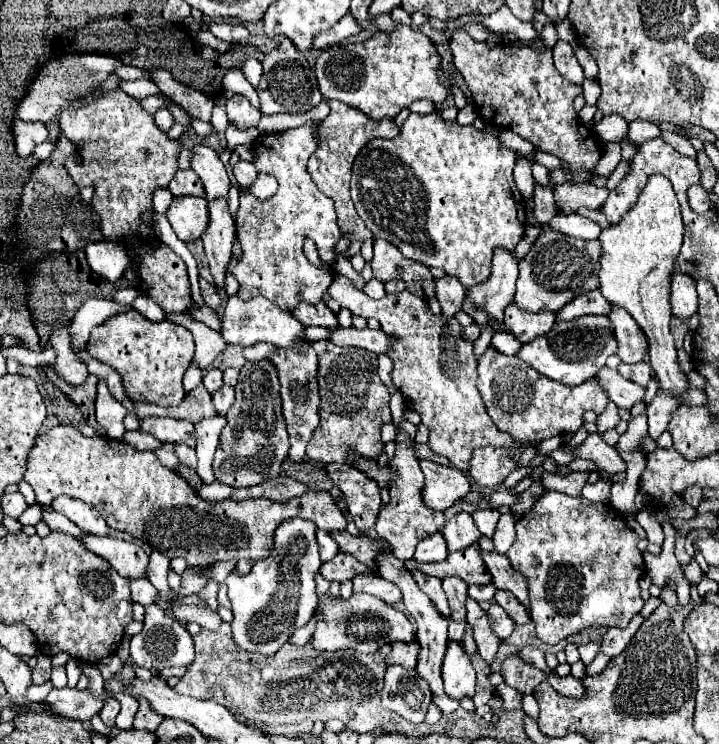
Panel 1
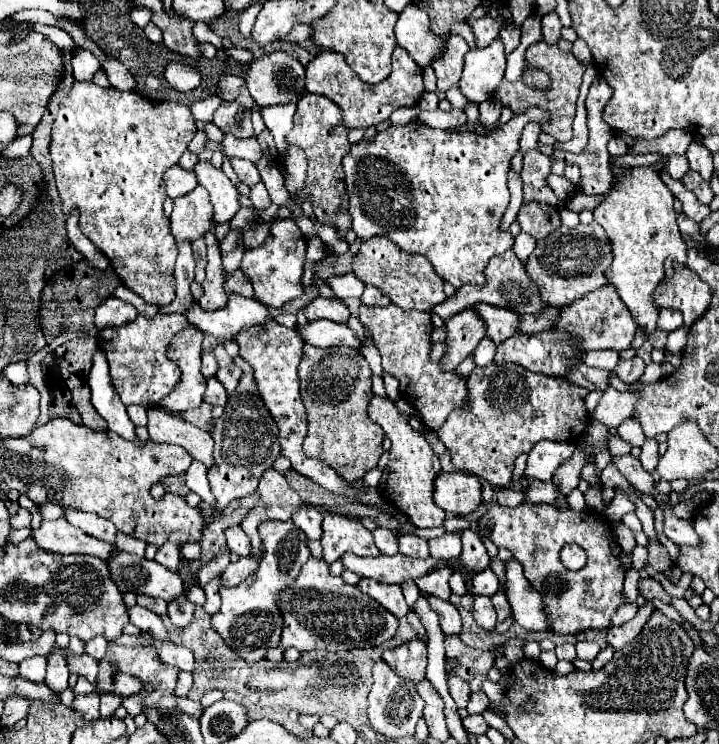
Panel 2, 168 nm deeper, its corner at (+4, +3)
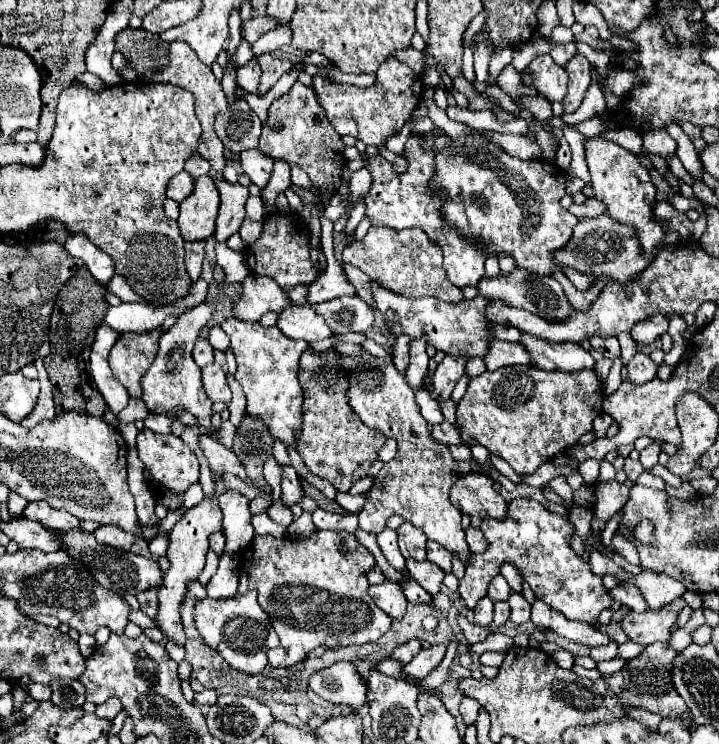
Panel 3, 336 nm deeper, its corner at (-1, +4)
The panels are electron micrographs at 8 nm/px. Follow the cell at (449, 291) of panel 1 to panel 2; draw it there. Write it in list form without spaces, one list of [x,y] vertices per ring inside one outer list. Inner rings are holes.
[[[508,250],[508,254],[502,254],[500,258],[492,258],[492,266],[488,266],[486,274],[488,274],[488,282],[484,286],[460,286],[460,290],[456,290],[454,296],[446,298],[432,312],[436,312],[442,320],[448,320],[450,316],[462,312],[464,308],[480,304],[480,302],[508,308],[508,310],[518,312],[518,314],[536,314],[544,308],[544,302],[540,302],[540,296],[538,296],[534,282],[526,276],[522,262],[518,260],[518,256],[512,250]]]

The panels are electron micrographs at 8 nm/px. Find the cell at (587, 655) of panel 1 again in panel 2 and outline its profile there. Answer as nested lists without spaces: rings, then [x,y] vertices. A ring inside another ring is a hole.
[[[576,642],[576,652],[582,660],[588,660],[600,652],[600,646],[596,642]]]

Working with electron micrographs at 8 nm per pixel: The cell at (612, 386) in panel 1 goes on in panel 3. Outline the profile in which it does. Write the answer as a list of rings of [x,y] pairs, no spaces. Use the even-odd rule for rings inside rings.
[[[523,333],[519,343],[529,351],[531,365],[545,369],[545,371],[579,371],[579,369],[593,369],[595,361],[589,351],[581,349],[577,343],[553,343],[539,339],[535,335]]]

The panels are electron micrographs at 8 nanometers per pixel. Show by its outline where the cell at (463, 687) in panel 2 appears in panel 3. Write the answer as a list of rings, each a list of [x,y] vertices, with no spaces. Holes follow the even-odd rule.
[[[463,699],[463,701],[461,701],[459,713],[461,713],[461,717],[463,717],[465,727],[475,723],[475,719],[477,719],[477,715],[479,715],[479,707],[481,707],[481,705],[477,705],[477,701],[473,701],[473,699]]]

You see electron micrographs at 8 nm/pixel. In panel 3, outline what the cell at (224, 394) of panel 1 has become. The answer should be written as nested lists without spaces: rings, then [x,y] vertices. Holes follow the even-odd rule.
[[[217,363],[203,367],[201,375],[203,375],[203,387],[211,401],[225,401],[225,403],[231,401],[231,389],[227,385],[223,369]]]

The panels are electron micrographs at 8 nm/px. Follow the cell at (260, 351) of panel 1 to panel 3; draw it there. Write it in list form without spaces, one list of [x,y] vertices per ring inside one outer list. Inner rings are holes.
[[[213,325],[209,329],[209,343],[213,345],[213,349],[219,349],[219,351],[227,351],[229,349],[229,337],[219,325]]]

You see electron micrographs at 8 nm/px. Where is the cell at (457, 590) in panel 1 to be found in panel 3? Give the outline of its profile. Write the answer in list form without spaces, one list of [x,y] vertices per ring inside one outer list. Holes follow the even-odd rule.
[[[407,559],[407,571],[409,577],[413,577],[427,593],[437,595],[439,587],[443,583],[445,573],[441,573],[441,569],[437,569],[437,565],[433,565],[431,561],[415,561],[415,559]]]

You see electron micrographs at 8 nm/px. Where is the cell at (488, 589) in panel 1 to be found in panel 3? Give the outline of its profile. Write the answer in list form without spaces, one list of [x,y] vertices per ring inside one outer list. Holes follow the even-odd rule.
[[[497,575],[489,585],[489,599],[491,601],[507,601],[511,597],[511,587],[507,585],[503,575]]]

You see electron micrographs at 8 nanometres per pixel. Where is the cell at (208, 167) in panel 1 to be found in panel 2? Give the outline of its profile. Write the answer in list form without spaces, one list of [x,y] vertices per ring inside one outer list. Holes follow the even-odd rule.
[[[200,160],[194,168],[194,174],[198,178],[198,184],[204,186],[210,194],[210,202],[214,206],[214,220],[218,224],[230,220],[240,208],[238,190],[230,182],[230,178],[210,160]]]

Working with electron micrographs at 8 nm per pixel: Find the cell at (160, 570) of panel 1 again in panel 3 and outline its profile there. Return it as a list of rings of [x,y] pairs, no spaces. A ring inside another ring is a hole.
[[[155,537],[155,539],[149,541],[149,551],[155,557],[163,557],[167,553],[167,545],[169,545],[169,539],[167,537]]]

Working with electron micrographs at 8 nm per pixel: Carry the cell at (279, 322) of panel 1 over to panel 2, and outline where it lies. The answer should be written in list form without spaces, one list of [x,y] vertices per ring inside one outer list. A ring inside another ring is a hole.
[[[230,294],[228,304],[220,310],[208,312],[194,306],[186,314],[190,324],[196,324],[202,332],[212,334],[218,340],[234,340],[240,332],[248,330],[252,336],[266,332],[266,322],[272,318],[270,308],[256,298],[244,298],[240,294]]]

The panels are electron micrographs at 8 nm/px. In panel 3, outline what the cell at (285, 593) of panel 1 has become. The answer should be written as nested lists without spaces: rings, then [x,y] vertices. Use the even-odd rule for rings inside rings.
[[[255,591],[229,599],[201,599],[195,603],[193,617],[203,643],[217,651],[233,669],[247,675],[261,673],[269,663],[267,651],[279,645],[279,637],[269,625],[269,615],[259,607]]]

